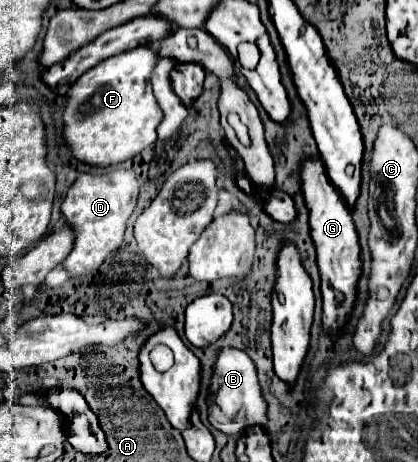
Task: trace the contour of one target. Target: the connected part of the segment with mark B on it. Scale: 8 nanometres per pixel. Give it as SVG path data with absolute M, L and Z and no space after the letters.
M223 347L217 353L215 365L213 365L213 377L211 377L211 395L215 405L221 409L221 417L213 419L209 415L209 423L223 431L225 435L231 435L235 439L239 439L243 435L243 431L253 425L267 425L267 403L261 395L261 387L259 387L259 379L257 379L257 371L255 365L251 363L251 359L233 347Z

